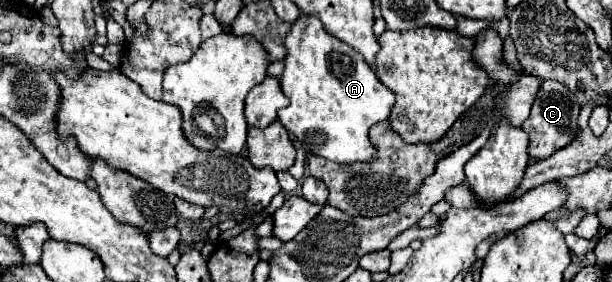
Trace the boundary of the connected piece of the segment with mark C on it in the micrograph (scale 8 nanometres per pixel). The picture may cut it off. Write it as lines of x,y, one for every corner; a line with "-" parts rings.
540,79
540,89
532,103
530,117
522,123
522,129
530,135
530,147
528,147
530,157
546,159
548,155
552,155
552,151
566,147
576,135
578,113
580,113
580,105
576,103
572,91
568,91
562,83
554,79

